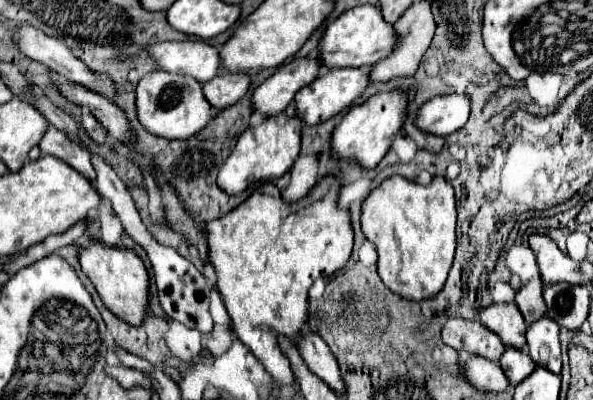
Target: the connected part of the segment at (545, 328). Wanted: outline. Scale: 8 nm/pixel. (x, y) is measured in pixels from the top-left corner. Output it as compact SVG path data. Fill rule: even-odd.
M541 317L527 327L527 347L529 355L537 365L551 369L551 373L561 371L561 347L559 347L559 325L551 317Z

